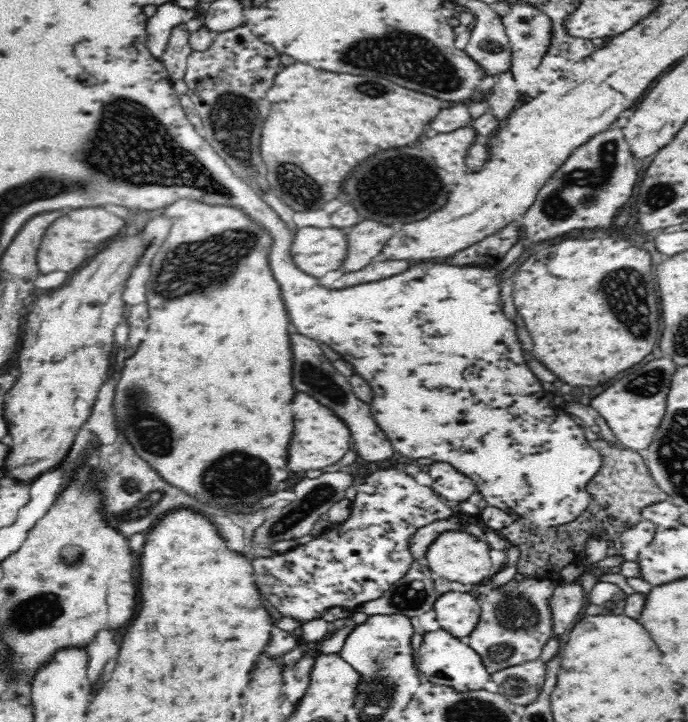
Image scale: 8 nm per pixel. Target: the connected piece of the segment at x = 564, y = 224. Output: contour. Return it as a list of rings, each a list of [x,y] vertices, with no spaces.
[[[624,127],[607,128],[595,134],[588,142],[581,144],[560,165],[560,168],[547,179],[544,188],[540,189],[540,196],[536,198],[534,206],[526,212],[522,224],[526,228],[526,236],[530,242],[542,242],[570,232],[574,228],[606,228],[610,226],[612,218],[618,210],[616,206],[626,204],[626,200],[634,194],[634,184],[640,178],[638,160],[632,154],[632,147],[624,137]]]

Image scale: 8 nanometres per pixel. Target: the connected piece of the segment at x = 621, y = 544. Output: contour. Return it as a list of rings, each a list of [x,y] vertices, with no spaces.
[[[642,519],[639,524],[629,527],[623,532],[620,538],[614,542],[614,546],[627,560],[638,561],[642,548],[646,548],[653,539],[655,528],[656,526],[652,522]]]

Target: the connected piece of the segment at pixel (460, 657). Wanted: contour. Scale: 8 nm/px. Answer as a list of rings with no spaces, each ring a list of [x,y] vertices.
[[[444,629],[426,631],[420,645],[415,648],[415,656],[419,658],[419,669],[423,681],[454,687],[458,691],[475,691],[484,689],[484,684],[491,680],[491,675],[486,672],[482,657]]]

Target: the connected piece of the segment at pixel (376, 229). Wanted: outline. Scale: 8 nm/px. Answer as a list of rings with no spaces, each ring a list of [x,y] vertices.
[[[361,220],[358,224],[346,229],[348,233],[348,256],[340,268],[346,271],[357,271],[368,266],[374,256],[384,250],[388,240],[397,231],[392,225],[376,220]]]

